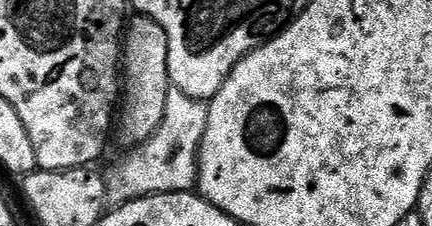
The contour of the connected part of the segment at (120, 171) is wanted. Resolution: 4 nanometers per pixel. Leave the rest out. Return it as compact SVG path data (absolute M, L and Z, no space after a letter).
M169 87L166 94L166 114L158 130L146 143L135 145L109 172L103 173L104 199L109 205L119 206L144 196L163 192L190 192L198 180L200 142L206 132L208 104Z

